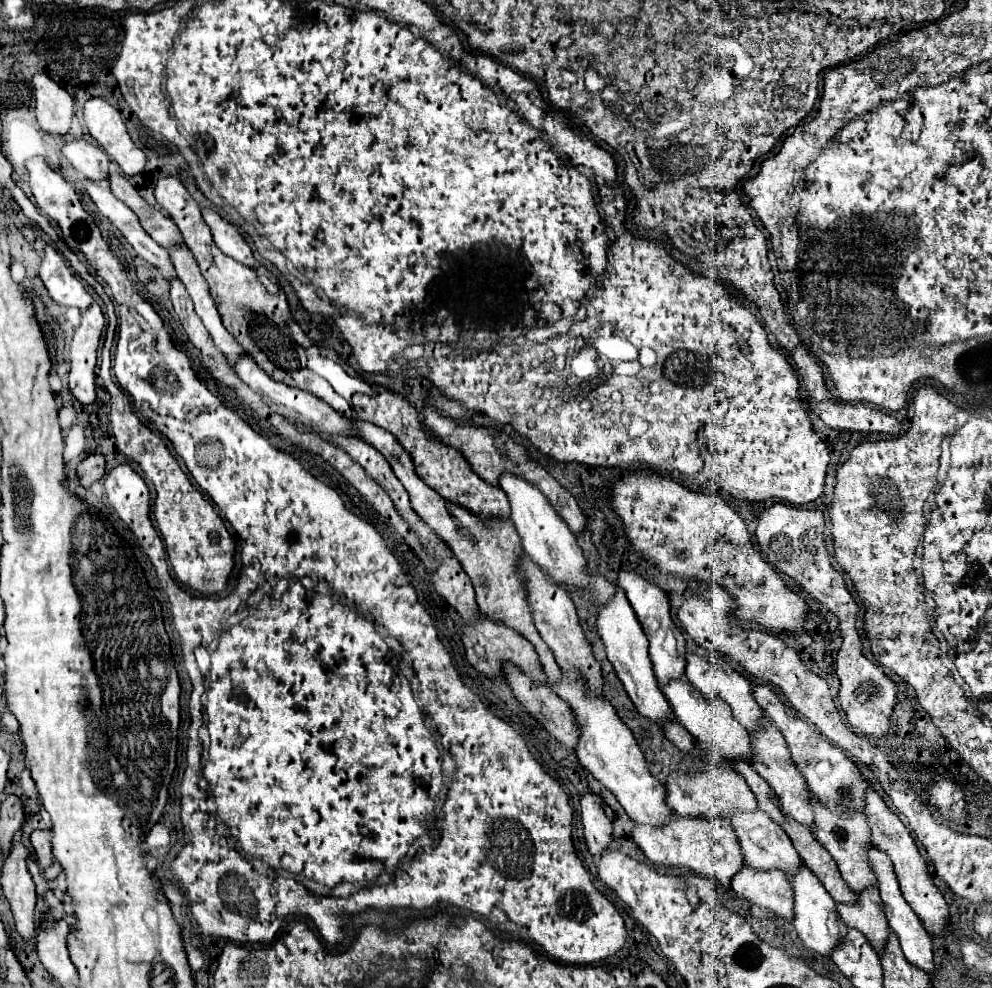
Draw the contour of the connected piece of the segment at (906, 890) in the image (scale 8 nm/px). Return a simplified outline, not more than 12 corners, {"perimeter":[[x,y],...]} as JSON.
{"perimeter":[[868,782],[866,820],[902,896],[932,936],[950,924],[942,892],[902,820]]}

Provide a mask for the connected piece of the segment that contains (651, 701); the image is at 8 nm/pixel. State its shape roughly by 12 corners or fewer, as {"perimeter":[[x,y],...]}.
{"perimeter":[[624,592],[598,610],[624,690],[640,716],[664,726],[672,708],[656,684],[648,640]]}

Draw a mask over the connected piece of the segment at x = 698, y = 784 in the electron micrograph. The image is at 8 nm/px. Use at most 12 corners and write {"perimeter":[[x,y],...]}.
{"perimeter":[[732,770],[670,774],[678,816],[730,818],[758,802]]}

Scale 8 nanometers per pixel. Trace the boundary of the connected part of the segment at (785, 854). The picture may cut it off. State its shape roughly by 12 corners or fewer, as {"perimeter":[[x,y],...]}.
{"perimeter":[[764,812],[734,816],[744,860],[794,878],[802,858]]}

